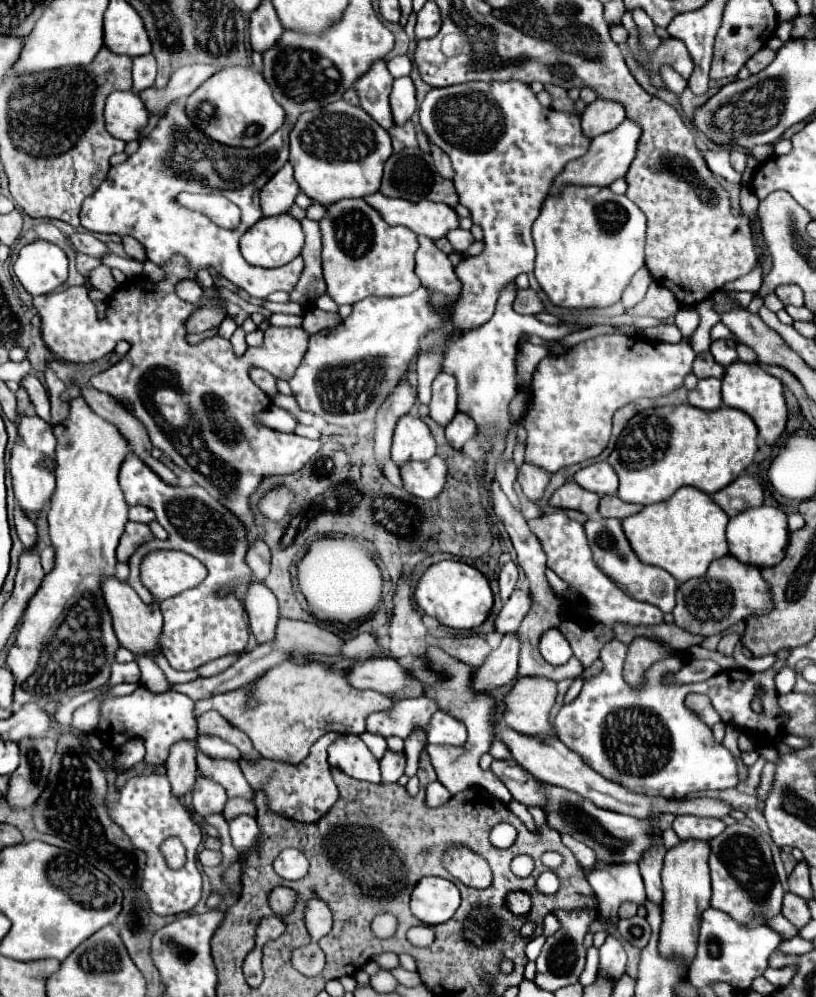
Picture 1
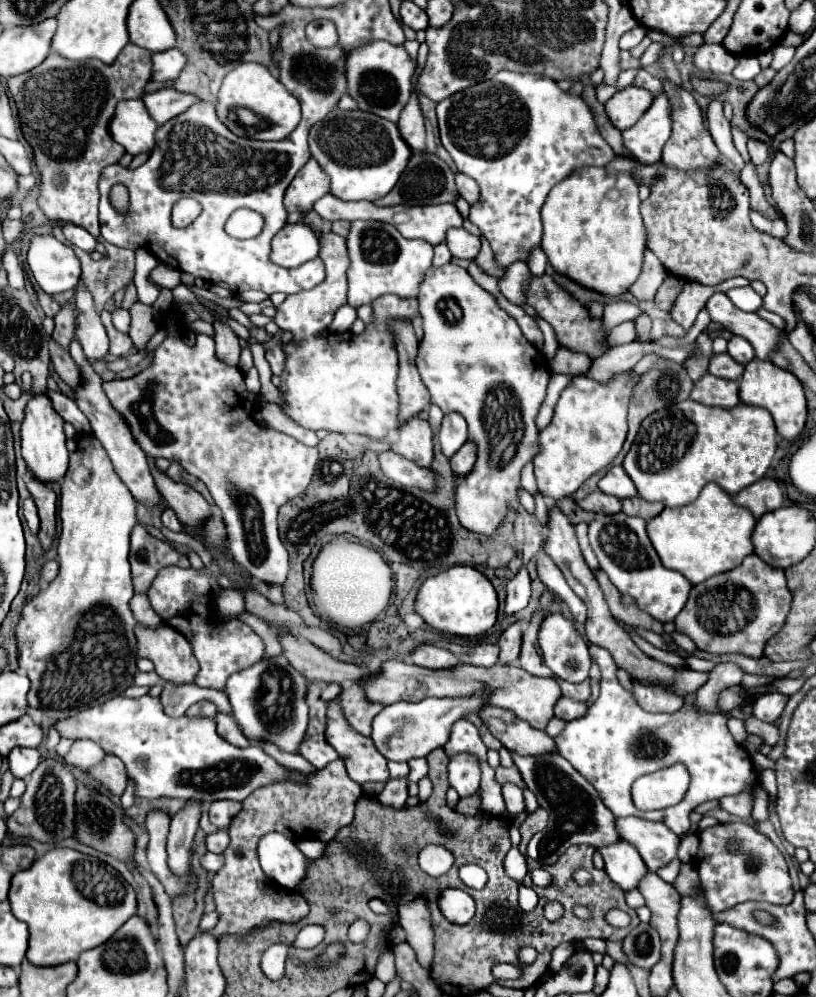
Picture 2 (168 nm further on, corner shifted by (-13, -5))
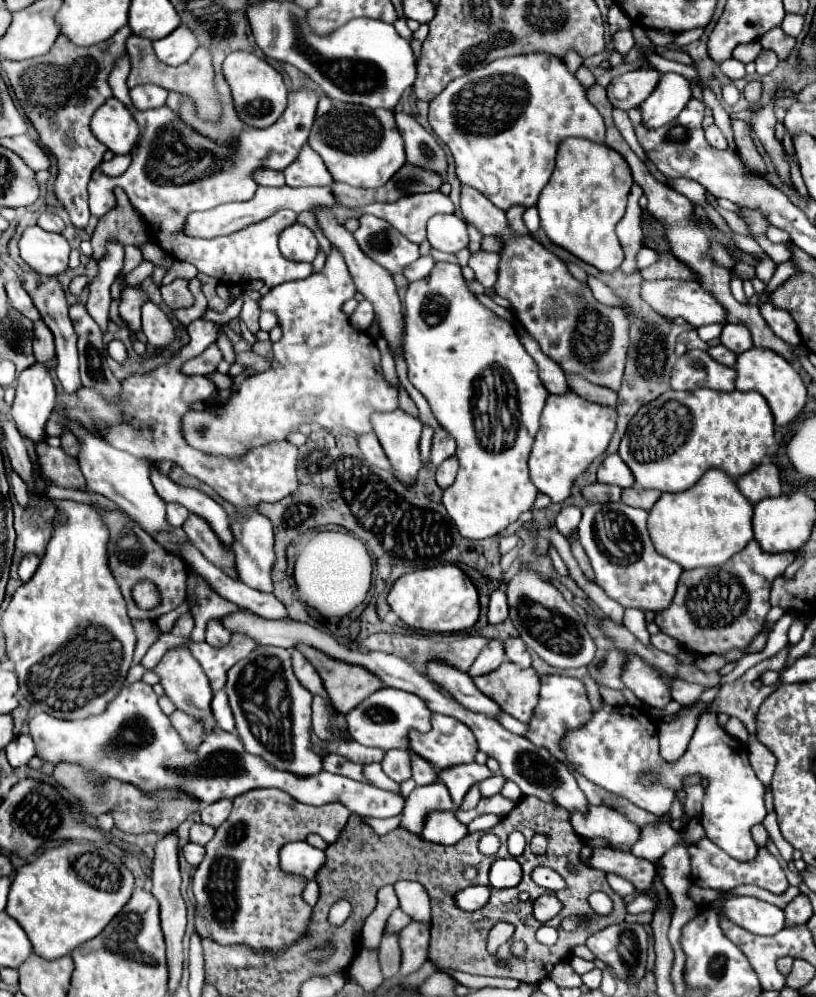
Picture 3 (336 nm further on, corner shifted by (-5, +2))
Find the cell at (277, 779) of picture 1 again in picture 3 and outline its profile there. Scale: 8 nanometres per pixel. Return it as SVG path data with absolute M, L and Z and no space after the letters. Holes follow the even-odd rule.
M259 789L259 791L247 791L247 795L239 795L233 799L233 811L229 815L229 819L217 829L215 837L205 845L205 859L201 861L201 865L195 869L193 873L193 895L195 895L195 931L201 939L213 939L215 943L219 945L247 945L251 947L253 951L257 953L269 953L269 955L279 955L281 951L285 951L287 947L291 947L298 939L306 935L307 927L312 917L312 907L304 902L301 893L307 885L307 879L305 877L299 877L299 875L291 875L291 873L285 873L281 867L279 867L279 851L285 843L291 843L291 841L305 841L305 837L309 833L317 833L321 835L327 843L335 843L343 831L343 827L347 825L347 819L349 819L349 811L337 803L329 803L329 805L323 805L323 807L307 807L303 803L295 803L295 799L291 799L287 793L283 791L275 791L275 789Z

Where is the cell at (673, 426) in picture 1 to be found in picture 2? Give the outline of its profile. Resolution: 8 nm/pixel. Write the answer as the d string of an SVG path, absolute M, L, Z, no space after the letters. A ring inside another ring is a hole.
M693 400L679 402L651 414L623 460L623 470L647 502L663 502L667 508L691 504L709 482L735 496L745 486L761 480L777 448L773 418L759 406L739 404L731 410L703 406Z

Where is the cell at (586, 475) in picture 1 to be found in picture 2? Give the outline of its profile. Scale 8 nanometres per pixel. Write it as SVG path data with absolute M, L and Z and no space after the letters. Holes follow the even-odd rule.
M613 466L601 480L599 480L599 490L617 498L635 498L637 488L631 482L631 478L625 474L621 466Z

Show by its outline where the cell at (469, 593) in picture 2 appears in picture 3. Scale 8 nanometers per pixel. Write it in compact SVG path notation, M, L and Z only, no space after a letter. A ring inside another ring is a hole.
M439 565L401 575L387 593L387 603L405 625L435 633L473 627L479 617L477 589L471 579L455 565Z

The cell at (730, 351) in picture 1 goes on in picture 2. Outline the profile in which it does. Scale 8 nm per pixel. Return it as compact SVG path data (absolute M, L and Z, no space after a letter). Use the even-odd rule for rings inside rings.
M733 336L729 340L729 350L727 352L739 364L747 364L755 358L755 350L751 350L751 344L745 338L739 338L739 336Z

